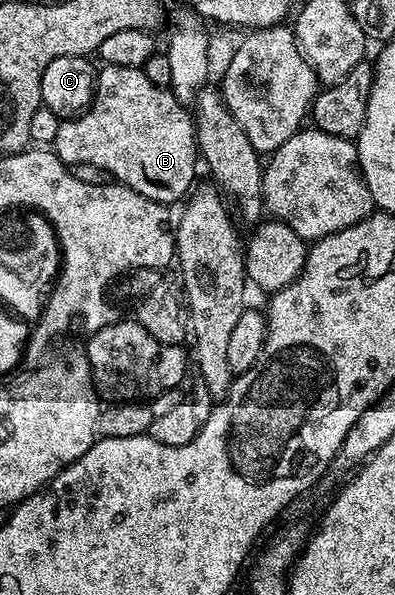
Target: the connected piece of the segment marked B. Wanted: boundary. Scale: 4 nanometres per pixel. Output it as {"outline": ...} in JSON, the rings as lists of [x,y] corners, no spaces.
{"outline":[[[103,64],[97,70],[93,101],[77,117],[63,120],[60,131],[56,131],[52,149],[68,167],[94,163],[110,171],[115,182],[163,203],[181,202],[191,192],[195,184],[194,168],[200,165],[198,138],[191,110],[167,86],[152,83],[152,79],[148,79],[141,69],[108,64]]]}

